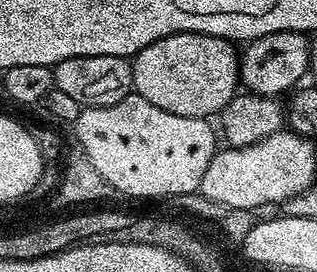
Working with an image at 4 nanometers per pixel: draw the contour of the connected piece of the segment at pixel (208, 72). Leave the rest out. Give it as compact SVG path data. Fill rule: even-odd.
M173 33L169 37L161 37L145 49L141 49L130 60L134 94L145 97L149 105L157 105L157 109L165 109L165 113L177 113L177 117L193 117L207 119L218 116L229 105L229 101L240 90L239 61L240 52L235 51L236 44L229 39L213 37L205 33Z

